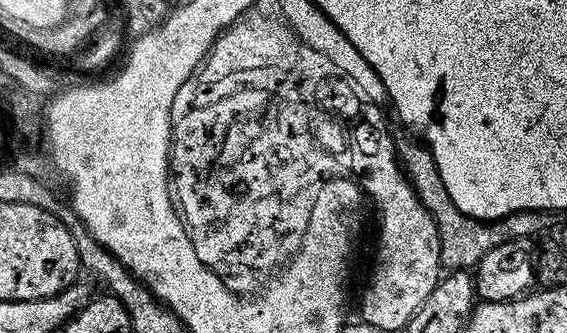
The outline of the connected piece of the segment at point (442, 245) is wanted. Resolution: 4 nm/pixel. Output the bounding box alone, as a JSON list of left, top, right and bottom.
[395,130,551,269]

